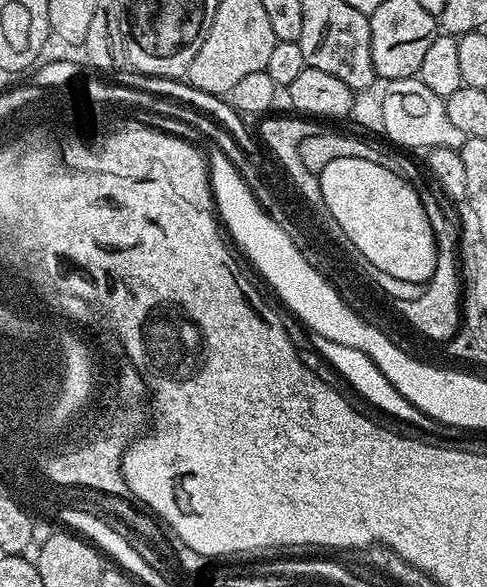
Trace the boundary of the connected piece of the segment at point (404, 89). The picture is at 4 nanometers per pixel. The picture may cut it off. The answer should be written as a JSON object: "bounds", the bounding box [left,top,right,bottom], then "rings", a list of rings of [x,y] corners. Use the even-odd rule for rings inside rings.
{"bounds":[383,77,467,151],"rings":[[[417,77],[390,81],[385,89],[383,133],[391,142],[407,149],[426,151],[437,146],[460,149],[467,141],[465,133],[450,122],[446,100],[435,95]]]}

